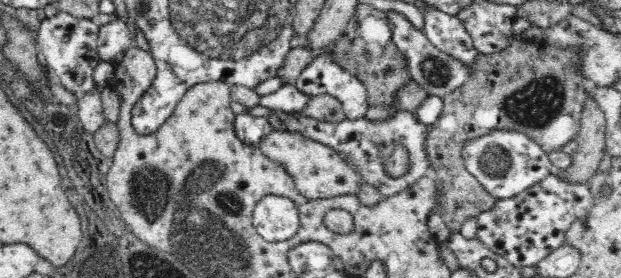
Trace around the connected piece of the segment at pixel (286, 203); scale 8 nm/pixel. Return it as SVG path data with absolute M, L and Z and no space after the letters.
M263 196L253 210L253 228L269 243L292 238L298 232L299 210L292 199Z

